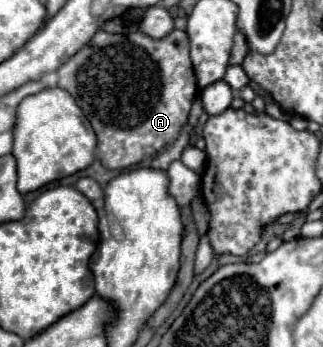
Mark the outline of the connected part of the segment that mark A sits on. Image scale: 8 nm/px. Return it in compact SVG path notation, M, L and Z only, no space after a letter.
M102 29L58 69L58 87L68 91L98 137L98 159L106 169L126 169L146 157L154 157L170 147L188 123L188 113L198 91L194 69L190 63L190 43L184 31L174 29L164 39L152 39L142 31L114 35Z

